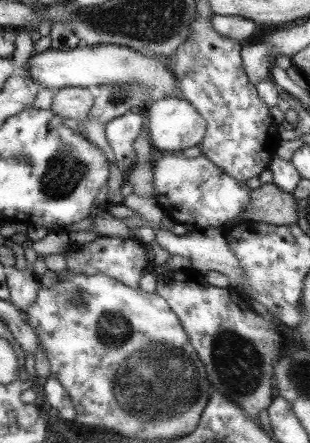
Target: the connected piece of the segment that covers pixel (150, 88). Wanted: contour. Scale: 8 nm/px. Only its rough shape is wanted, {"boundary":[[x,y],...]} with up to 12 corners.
{"boundary":[[100,44],[33,53],[40,88],[140,85],[178,95],[155,57]]}

